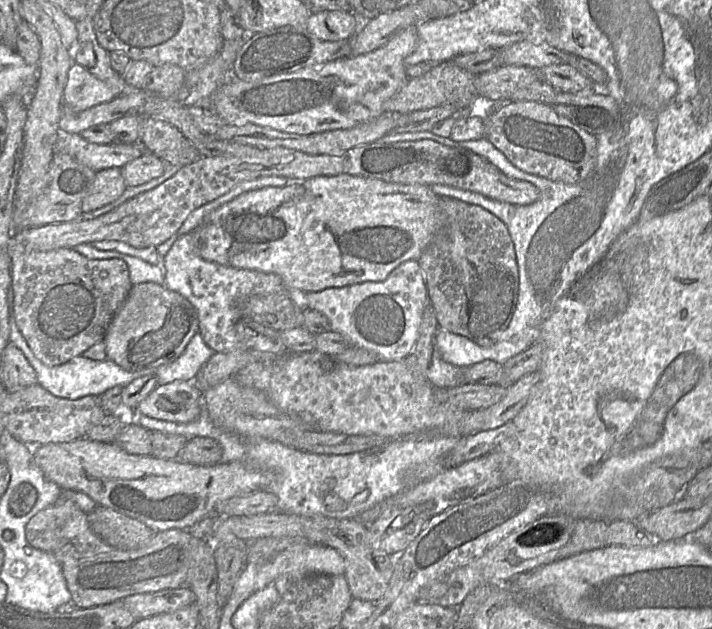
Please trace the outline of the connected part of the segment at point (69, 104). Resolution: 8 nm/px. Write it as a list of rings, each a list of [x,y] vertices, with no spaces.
[[[72,63],[63,92],[63,107],[83,111],[119,95],[119,88],[98,79],[81,65]]]

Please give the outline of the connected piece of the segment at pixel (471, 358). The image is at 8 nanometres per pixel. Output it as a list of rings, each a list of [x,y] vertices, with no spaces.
[[[440,328],[437,347],[442,359],[459,367],[467,367],[484,360],[492,360],[488,348],[482,347],[469,338]]]

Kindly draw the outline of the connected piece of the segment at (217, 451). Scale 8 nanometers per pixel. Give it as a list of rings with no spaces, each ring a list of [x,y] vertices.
[[[194,437],[188,439],[177,458],[194,465],[214,465],[222,457],[221,445],[212,438]]]

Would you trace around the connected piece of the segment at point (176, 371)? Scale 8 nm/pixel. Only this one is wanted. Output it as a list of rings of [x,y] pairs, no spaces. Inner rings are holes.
[[[196,333],[183,353],[173,362],[157,368],[154,374],[158,384],[164,385],[176,380],[191,381],[200,368],[215,352],[204,342],[200,333]]]

